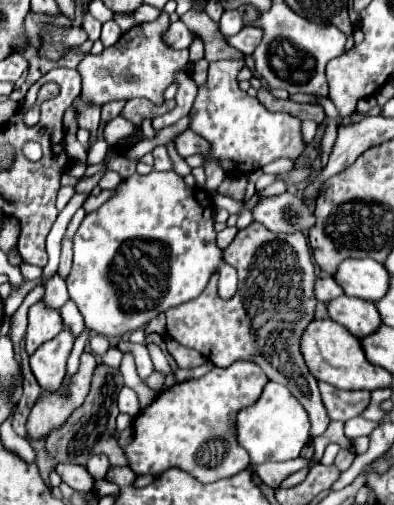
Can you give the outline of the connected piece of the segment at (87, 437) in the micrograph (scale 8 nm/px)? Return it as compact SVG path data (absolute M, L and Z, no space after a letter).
M102 363L96 367L94 377L92 377L92 389L90 389L86 401L68 417L68 421L60 429L54 429L48 435L46 447L58 463L86 465L88 457L92 457L96 453L106 453L112 465L126 465L124 451L120 449L118 441L112 437L112 433L116 429L116 417L118 417L116 395L122 387L124 387L124 383L122 383L120 369L102 365Z

